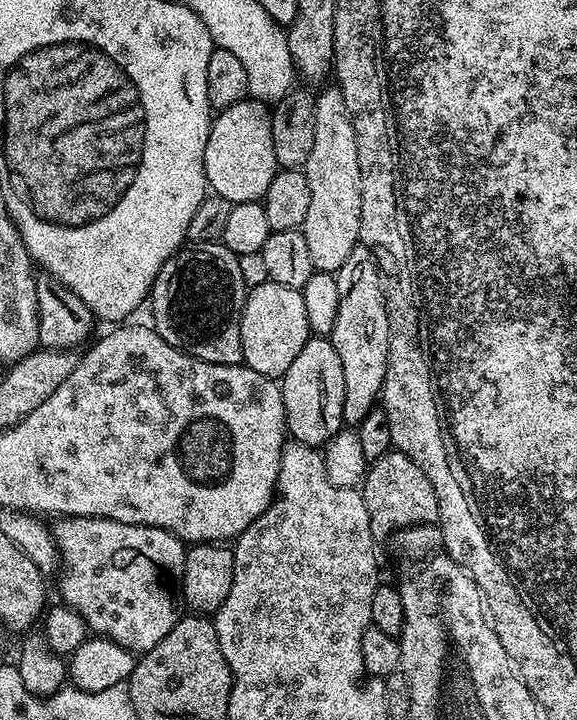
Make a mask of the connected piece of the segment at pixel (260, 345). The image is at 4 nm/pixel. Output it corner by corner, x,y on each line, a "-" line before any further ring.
269,279
262,286
247,289
240,315
240,333
244,363
250,370
258,370
258,374
273,378
284,376
294,357
310,339
300,289
282,286

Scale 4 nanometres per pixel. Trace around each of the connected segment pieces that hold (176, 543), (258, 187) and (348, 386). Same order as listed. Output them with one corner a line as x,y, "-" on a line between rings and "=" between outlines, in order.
65,516
57,519
51,525
50,531
52,541
56,544
58,564
62,572
64,568
64,577
60,580
59,599
63,603
69,604
82,617
86,622
89,633
105,636
108,640
118,642
118,646
128,648
134,654
149,652
154,646
158,646
158,642
162,642
162,638
166,638
166,634
170,634
170,630
180,621
182,615
182,581
186,551
183,540
180,540
173,532
167,532
161,528
147,528
141,524
123,524
122,522
114,522
110,518
98,518
97,516
=
245,98
234,102
234,106
219,109
212,121
204,151
204,173
209,189
215,195
228,199
232,205
259,201
266,194
277,171
269,105
=
363,242
350,250
350,258
342,262
334,275
338,282
338,322
334,322
330,339
342,362
344,423
358,426
362,418
377,407
384,391
388,369
388,302
384,299
384,285
376,258

